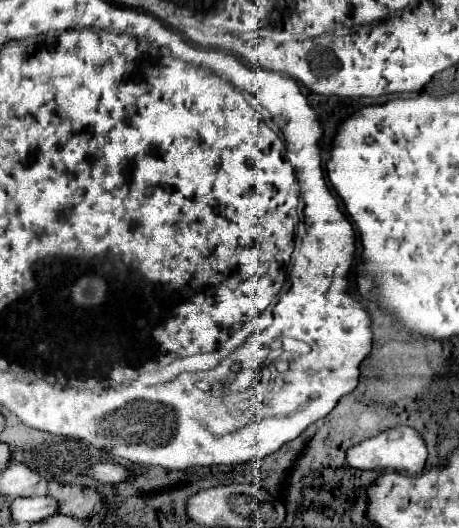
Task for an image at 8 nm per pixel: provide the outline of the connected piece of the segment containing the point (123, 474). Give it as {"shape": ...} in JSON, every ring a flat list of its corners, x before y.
{"shape":[[103,462,103,464,95,464,91,468,91,474,97,482,101,484,117,484,117,482,125,482,129,478,129,470,121,464,111,464,111,462]]}

